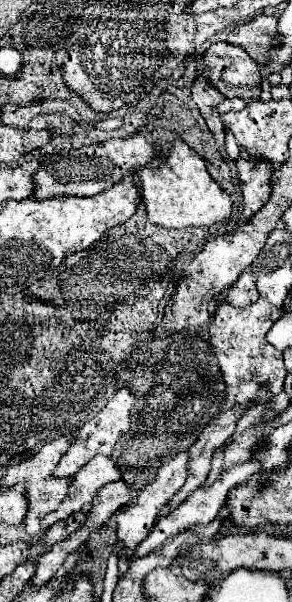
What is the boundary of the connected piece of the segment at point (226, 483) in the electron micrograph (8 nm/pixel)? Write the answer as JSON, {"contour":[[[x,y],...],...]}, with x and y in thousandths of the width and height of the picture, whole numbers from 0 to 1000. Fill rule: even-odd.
{"contour":[[[863,754],[856,764],[842,764],[842,767],[829,767],[829,771],[808,771],[801,777],[788,777],[788,784],[760,784],[733,804],[719,804],[719,807],[705,807],[705,811],[664,814],[603,847],[589,847],[568,860],[555,860],[555,864],[521,877],[521,884],[507,887],[507,894],[486,897],[479,910],[438,927],[438,934],[452,937],[459,930],[473,930],[473,927],[486,927],[486,924],[500,924],[500,920],[514,920],[514,917],[527,917],[527,910],[548,910],[575,894],[589,894],[589,890],[630,884],[637,877],[658,877],[658,874],[678,874],[678,870],[719,870],[719,867],[747,857],[747,850],[760,847],[760,841],[774,837],[774,821],[781,821],[781,814],[801,811],[801,807],[815,807],[815,804],[829,804],[842,794],[856,794],[856,791],[877,787],[877,784],[884,784],[884,767],[870,764],[870,754]]]}

